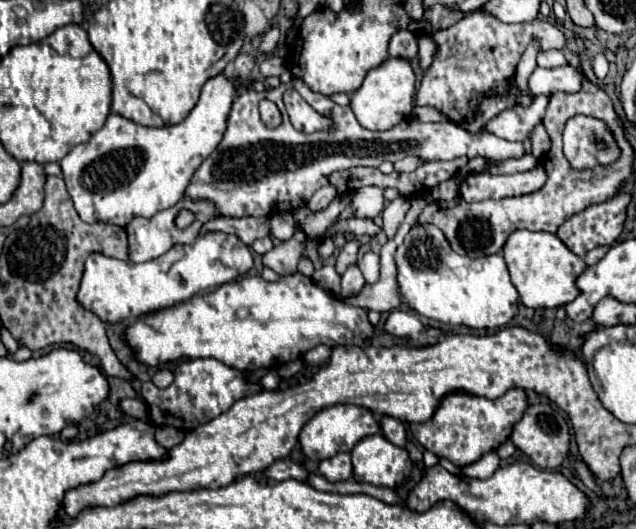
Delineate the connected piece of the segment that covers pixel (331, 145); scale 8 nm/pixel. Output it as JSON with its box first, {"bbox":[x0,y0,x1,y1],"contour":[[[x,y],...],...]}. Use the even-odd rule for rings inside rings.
{"bbox":[186,79,524,217],"contour":[[[292,79],[286,85],[280,85],[276,89],[256,93],[252,87],[244,89],[242,95],[232,105],[228,129],[224,133],[224,139],[214,149],[214,153],[196,169],[186,195],[190,199],[210,199],[216,203],[218,213],[224,217],[262,217],[262,215],[274,215],[280,211],[294,211],[300,205],[306,205],[314,191],[328,185],[328,175],[334,171],[350,169],[350,167],[378,167],[382,161],[396,163],[398,159],[406,155],[422,157],[424,161],[438,161],[438,159],[456,159],[456,157],[488,157],[488,159],[510,159],[510,157],[522,157],[524,147],[522,143],[512,143],[506,139],[500,139],[488,131],[470,133],[462,129],[460,125],[454,125],[450,121],[440,123],[422,123],[414,117],[408,117],[400,121],[400,125],[376,133],[364,129],[350,107],[336,105],[330,97],[310,91],[308,85],[304,85],[300,79]],[[286,89],[296,89],[302,99],[312,105],[318,113],[330,115],[334,121],[332,133],[298,133],[284,109],[282,93]],[[262,99],[272,99],[278,109],[282,111],[282,125],[276,129],[268,129],[260,121],[258,103]]]}

